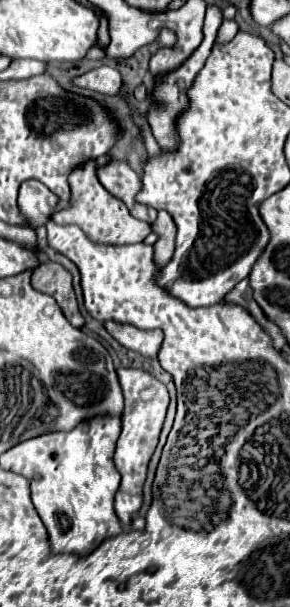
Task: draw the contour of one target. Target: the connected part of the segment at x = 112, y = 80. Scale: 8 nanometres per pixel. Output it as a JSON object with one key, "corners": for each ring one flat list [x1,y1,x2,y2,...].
{"corners":[[101,66,101,68,95,68,79,78,73,80,77,86,83,86,83,88,89,88,89,90,95,90,95,92,101,92,101,94,117,94,119,88,121,88,121,76,115,68,111,66]]}

